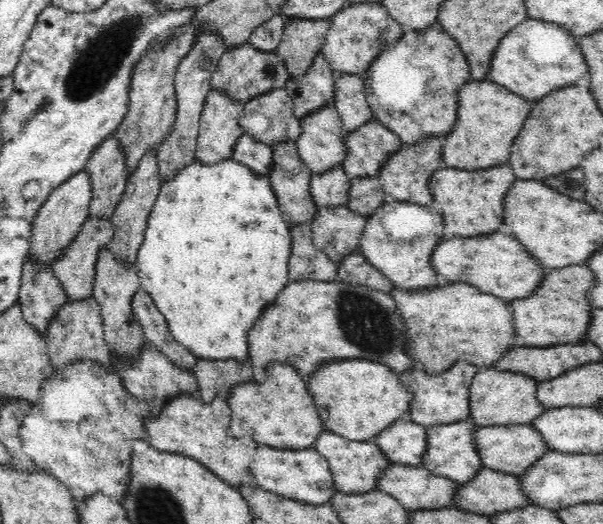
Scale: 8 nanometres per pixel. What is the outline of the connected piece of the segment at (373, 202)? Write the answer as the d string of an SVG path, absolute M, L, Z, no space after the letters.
M379 175L350 180L347 206L359 215L369 217L387 199Z

